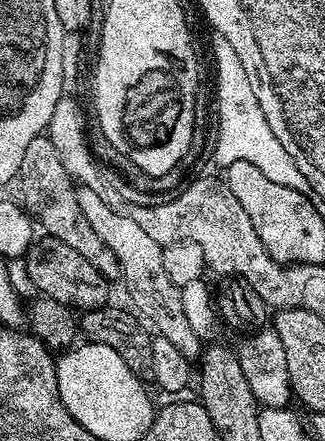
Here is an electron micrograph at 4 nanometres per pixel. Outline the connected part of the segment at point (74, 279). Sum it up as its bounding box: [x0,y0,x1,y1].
[26,237,109,312]

